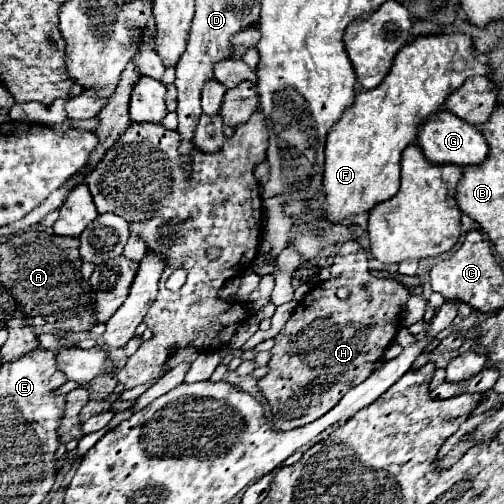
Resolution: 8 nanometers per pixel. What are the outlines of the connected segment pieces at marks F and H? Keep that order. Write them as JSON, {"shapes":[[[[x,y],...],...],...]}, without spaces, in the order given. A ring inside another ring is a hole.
{"shapes":[[[[431,35],[417,37],[407,43],[393,63],[393,71],[381,87],[361,91],[333,131],[325,145],[325,203],[321,217],[331,223],[341,223],[359,213],[369,213],[375,205],[397,195],[401,185],[401,153],[415,141],[417,127],[423,119],[437,113],[445,99],[461,87],[471,75],[489,75],[487,63],[475,57],[471,37]]],[[[349,241],[341,247],[339,255],[335,257],[335,263],[331,265],[331,279],[317,285],[307,297],[299,303],[293,317],[287,321],[283,331],[275,337],[275,347],[271,349],[273,357],[269,361],[269,375],[265,375],[259,381],[261,393],[269,399],[273,409],[273,423],[275,429],[289,431],[297,429],[301,425],[313,423],[327,411],[331,411],[333,405],[339,403],[339,399],[355,385],[363,383],[365,377],[369,377],[375,369],[375,363],[383,357],[385,349],[393,343],[397,329],[399,329],[399,317],[409,301],[409,291],[403,283],[395,279],[383,279],[373,277],[367,267],[367,253],[357,241]],[[339,287],[351,289],[349,299],[339,299],[335,293]]]]}

